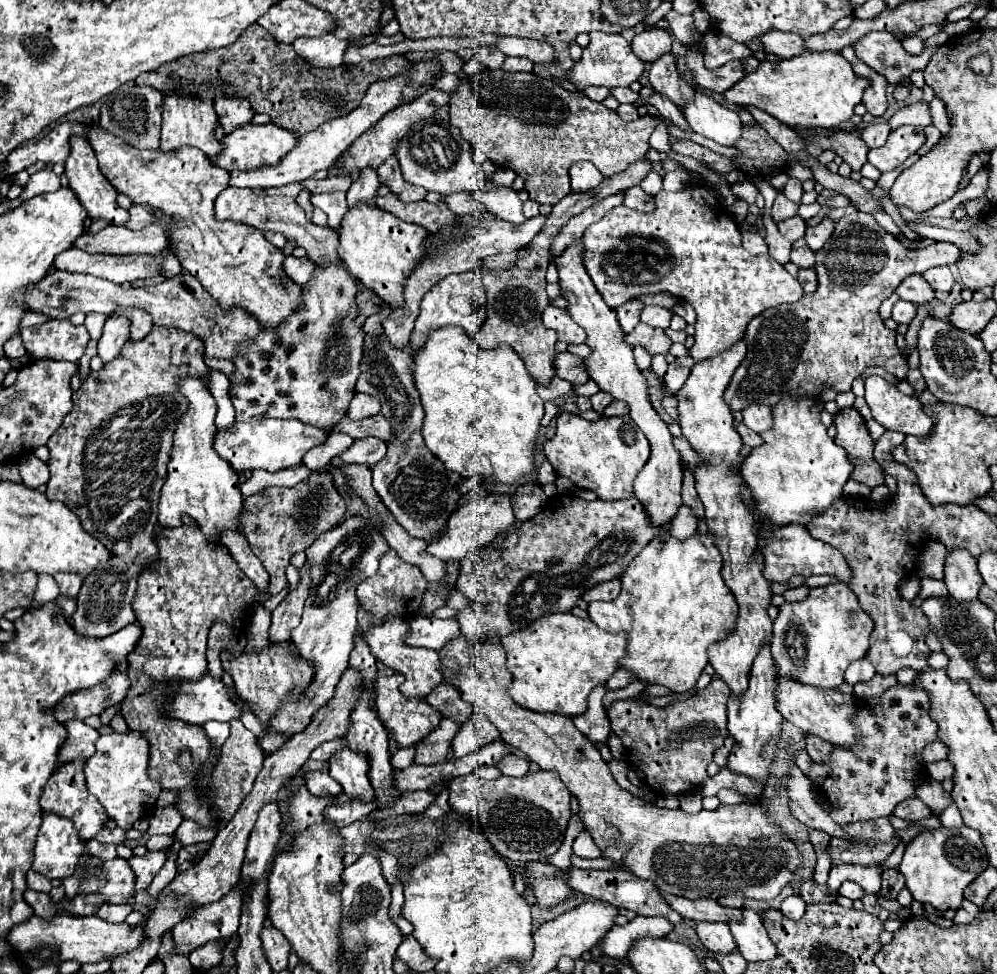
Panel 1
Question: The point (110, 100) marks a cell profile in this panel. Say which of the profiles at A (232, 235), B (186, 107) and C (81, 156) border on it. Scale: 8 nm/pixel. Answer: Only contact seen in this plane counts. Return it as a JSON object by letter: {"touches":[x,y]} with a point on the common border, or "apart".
{"A":{"touches":[123,141]},"B":{"touches":[160,122]},"C":"apart"}

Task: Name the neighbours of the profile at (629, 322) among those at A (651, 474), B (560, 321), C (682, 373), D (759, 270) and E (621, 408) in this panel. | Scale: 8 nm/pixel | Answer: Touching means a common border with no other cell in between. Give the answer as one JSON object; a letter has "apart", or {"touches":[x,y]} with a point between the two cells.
{"A":{"touches":[618,321]},"B":"apart","C":"apart","D":{"touches":[624,302]},"E":"apart"}

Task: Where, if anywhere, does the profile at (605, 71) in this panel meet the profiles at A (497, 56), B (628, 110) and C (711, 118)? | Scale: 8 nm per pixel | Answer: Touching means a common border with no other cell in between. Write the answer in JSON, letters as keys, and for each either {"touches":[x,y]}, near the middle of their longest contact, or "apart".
{"A":"apart","B":"apart","C":"apart"}

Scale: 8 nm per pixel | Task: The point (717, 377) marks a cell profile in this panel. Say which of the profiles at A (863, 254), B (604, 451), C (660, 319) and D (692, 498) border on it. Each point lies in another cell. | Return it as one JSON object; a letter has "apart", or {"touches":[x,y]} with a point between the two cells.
{"A":{"touches":[733,375]},"B":"apart","C":"apart","D":{"touches":[698,494]}}

